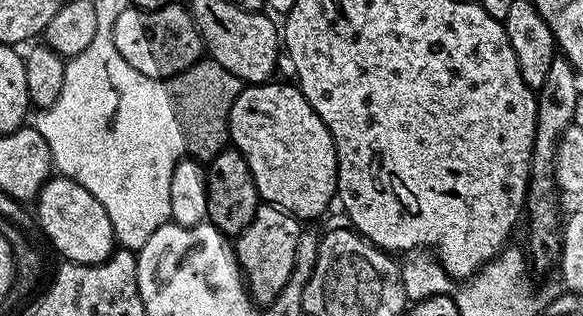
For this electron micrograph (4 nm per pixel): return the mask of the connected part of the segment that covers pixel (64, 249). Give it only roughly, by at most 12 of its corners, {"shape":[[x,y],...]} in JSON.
{"shape":[[49,178],[34,200],[69,263],[104,263],[118,244],[94,193]]}

